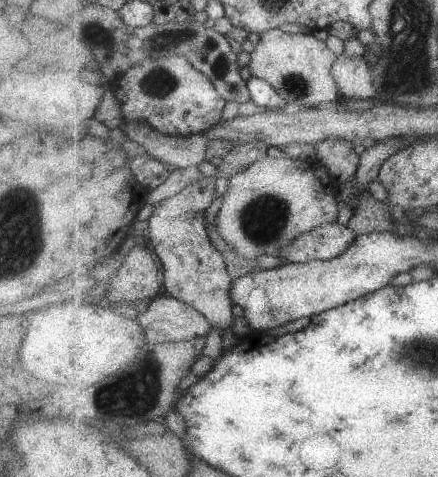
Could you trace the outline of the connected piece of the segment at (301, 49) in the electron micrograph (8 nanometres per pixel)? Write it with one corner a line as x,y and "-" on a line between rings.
271,29
260,35
250,53
247,65
252,76
267,80
289,103
291,109
309,109
332,105
341,98
339,85
333,74
337,55
327,48
324,36
317,33
288,33

